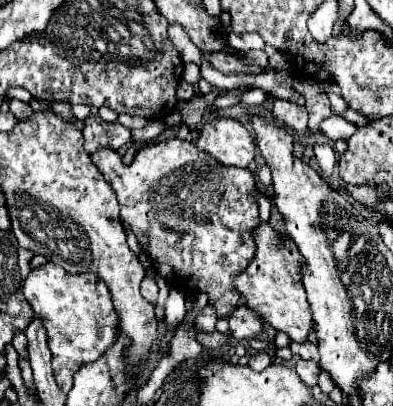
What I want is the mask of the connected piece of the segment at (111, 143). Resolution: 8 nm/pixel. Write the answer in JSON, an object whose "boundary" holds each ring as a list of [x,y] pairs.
{"boundary":[[[90,115],[84,121],[84,149],[86,153],[94,153],[102,147],[110,149],[122,149],[126,143],[132,141],[132,135],[126,127],[122,127],[118,121],[116,123],[106,123],[98,115]]]}

